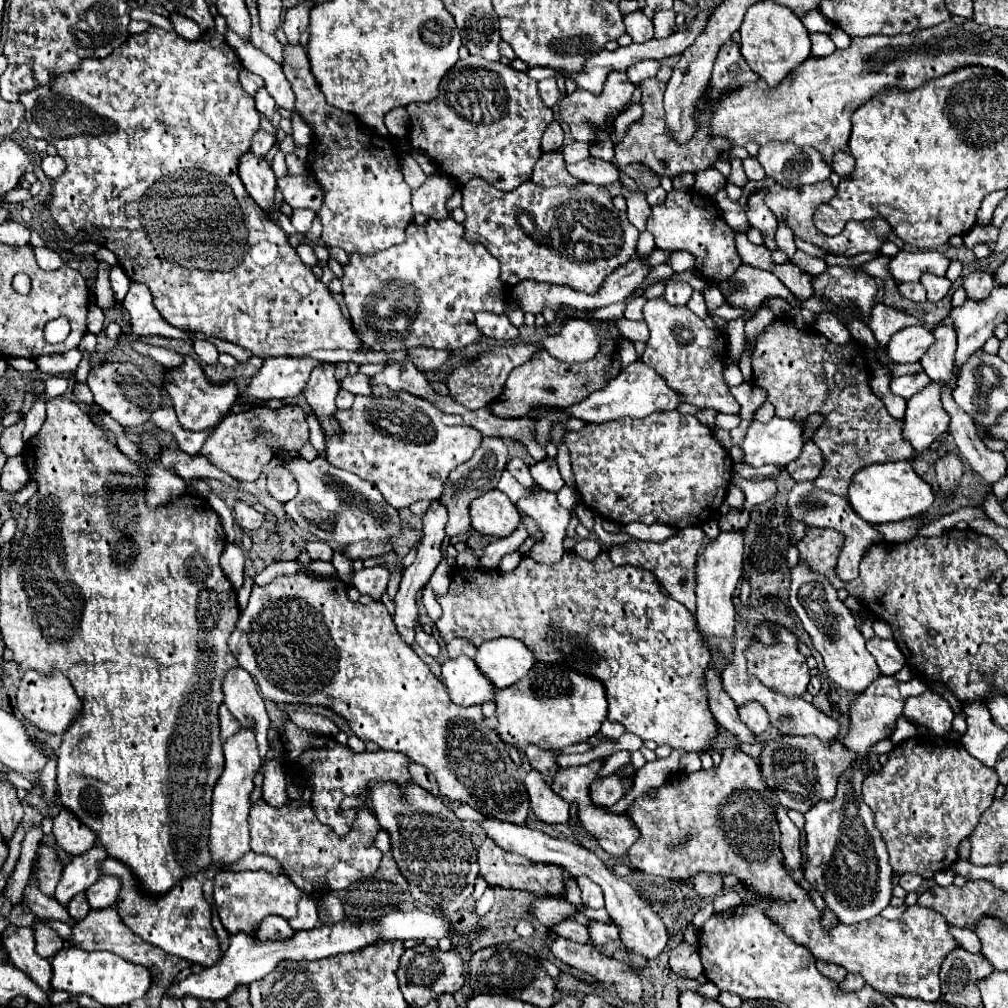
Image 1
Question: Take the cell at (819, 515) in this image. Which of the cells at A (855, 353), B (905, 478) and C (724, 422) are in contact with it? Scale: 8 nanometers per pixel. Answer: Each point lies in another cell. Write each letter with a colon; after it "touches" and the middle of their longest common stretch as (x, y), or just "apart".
A: touches (828, 491)
B: touches (857, 514)
C: apart

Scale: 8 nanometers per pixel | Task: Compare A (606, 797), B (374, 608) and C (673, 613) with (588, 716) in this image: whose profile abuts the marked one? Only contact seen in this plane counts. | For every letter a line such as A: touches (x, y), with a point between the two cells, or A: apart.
A: apart
B: touches (499, 736)
C: touches (583, 675)

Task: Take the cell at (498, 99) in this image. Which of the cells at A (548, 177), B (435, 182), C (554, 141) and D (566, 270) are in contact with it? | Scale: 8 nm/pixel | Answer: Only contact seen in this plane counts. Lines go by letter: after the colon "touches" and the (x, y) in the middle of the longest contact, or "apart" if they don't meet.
A: touches (534, 165)
B: touches (450, 176)
C: touches (542, 135)
D: touches (494, 185)

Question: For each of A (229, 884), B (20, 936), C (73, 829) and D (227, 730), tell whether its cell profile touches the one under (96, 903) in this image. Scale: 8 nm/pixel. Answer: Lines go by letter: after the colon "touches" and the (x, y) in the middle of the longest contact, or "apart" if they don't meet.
A: apart
B: apart
C: apart
D: apart

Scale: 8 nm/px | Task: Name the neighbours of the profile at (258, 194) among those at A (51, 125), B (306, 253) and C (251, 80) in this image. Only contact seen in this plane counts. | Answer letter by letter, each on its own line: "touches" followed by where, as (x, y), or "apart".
A: touches (245, 188)
B: apart
C: apart

